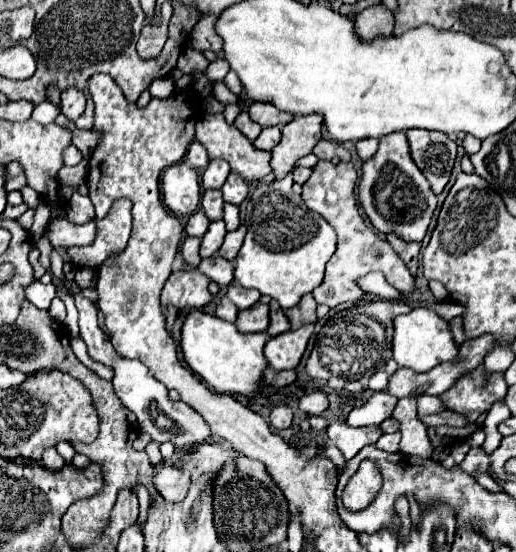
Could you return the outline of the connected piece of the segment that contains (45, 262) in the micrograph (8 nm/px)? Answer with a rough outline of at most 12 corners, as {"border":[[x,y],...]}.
{"border":[[45,234],[36,242],[40,262],[51,270],[50,254],[53,251]]}

